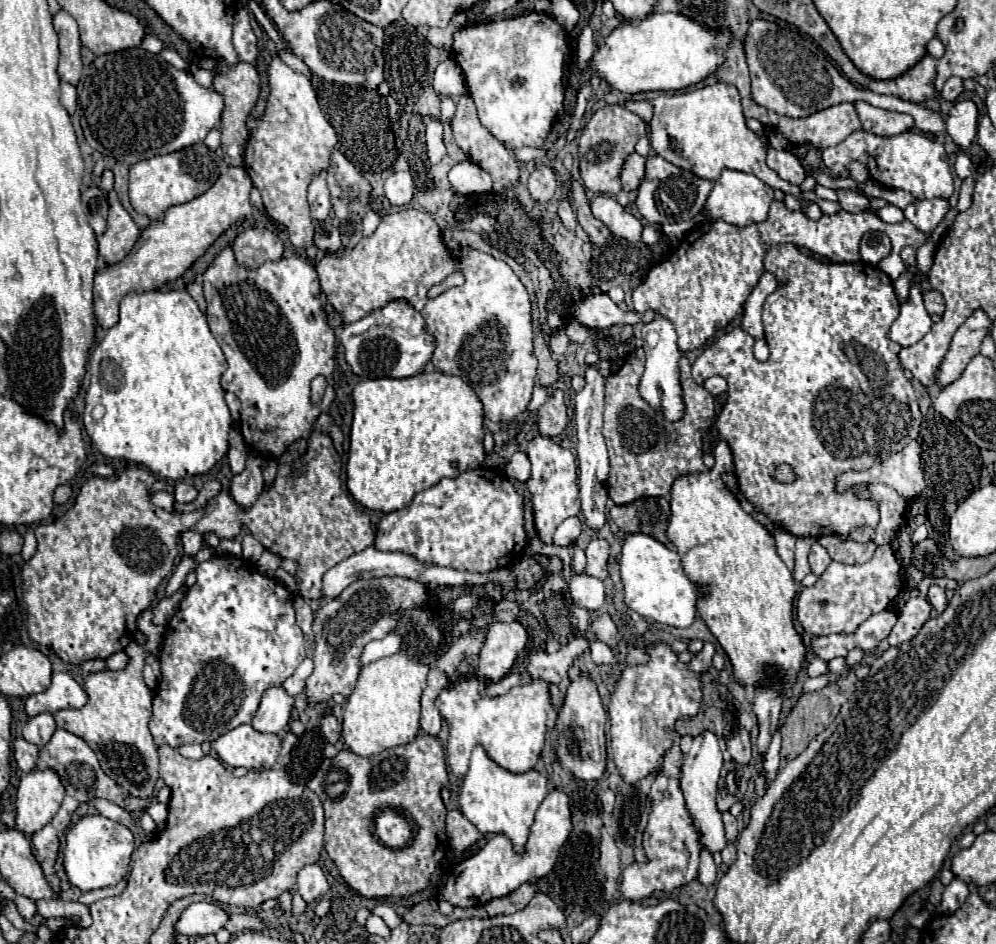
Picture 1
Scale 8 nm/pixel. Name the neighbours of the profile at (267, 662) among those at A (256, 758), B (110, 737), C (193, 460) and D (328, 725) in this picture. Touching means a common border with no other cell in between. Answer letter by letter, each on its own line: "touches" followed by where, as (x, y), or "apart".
A: touches (229, 731)
B: touches (149, 722)
C: apart
D: apart

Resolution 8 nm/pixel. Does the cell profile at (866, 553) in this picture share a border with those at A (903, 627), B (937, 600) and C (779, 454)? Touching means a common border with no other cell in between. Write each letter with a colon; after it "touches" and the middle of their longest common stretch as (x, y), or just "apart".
A: apart
B: apart
C: touches (828, 534)

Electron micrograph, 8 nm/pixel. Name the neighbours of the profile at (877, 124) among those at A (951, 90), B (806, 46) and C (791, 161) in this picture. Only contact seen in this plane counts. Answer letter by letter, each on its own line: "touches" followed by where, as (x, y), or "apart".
A: apart
B: touches (887, 109)
C: apart

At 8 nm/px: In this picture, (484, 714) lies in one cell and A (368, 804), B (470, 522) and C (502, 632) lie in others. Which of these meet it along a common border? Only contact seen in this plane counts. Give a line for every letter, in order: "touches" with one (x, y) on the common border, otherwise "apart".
A: touches (446, 759)
B: apart
C: touches (479, 678)

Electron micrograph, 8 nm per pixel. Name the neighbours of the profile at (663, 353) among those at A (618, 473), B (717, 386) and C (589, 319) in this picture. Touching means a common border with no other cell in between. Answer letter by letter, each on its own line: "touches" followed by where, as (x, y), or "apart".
A: touches (652, 407)
B: apart
C: touches (651, 321)

